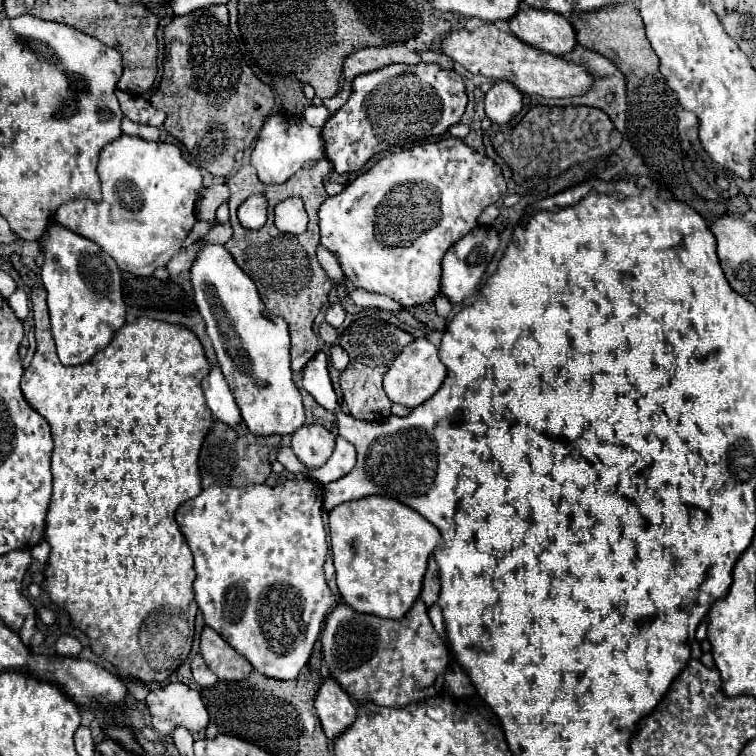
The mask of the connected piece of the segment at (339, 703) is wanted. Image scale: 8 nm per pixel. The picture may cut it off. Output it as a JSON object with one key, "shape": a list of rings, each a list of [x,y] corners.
{"shape":[[[331,675],[319,685],[315,695],[315,709],[329,741],[345,731],[357,717],[357,707],[349,693],[345,693],[345,689],[341,689],[341,685],[337,685]]]}

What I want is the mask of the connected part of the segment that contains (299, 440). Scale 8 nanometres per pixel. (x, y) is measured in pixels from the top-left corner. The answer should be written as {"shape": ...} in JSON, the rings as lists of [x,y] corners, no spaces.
{"shape":[[[319,423],[303,425],[291,435],[291,449],[307,469],[319,469],[333,453],[335,437]]]}

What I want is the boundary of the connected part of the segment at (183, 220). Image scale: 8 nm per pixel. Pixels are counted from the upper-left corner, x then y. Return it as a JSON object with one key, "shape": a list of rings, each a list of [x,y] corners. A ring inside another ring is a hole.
{"shape":[[[123,133],[101,149],[97,173],[101,177],[101,201],[95,203],[87,197],[71,199],[69,203],[61,205],[61,209],[57,209],[55,221],[95,241],[117,261],[121,271],[129,271],[139,277],[153,275],[157,267],[167,265],[169,259],[181,251],[185,237],[197,221],[195,203],[203,189],[201,169],[193,163],[187,163],[181,149],[173,143],[145,141],[141,137]]]}

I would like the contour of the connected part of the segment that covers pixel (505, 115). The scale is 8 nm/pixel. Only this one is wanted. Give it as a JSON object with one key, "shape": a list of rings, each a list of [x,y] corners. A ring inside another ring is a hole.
{"shape":[[[497,81],[485,95],[485,115],[491,123],[507,125],[523,107],[521,93],[513,83]]]}

